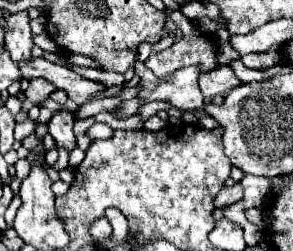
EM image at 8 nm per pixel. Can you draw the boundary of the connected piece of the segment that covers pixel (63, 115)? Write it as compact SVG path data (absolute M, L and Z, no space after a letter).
M59 110L51 122L49 122L49 134L53 136L57 148L65 148L67 152L71 152L77 146L75 134L73 134L73 124L75 118L69 110Z

